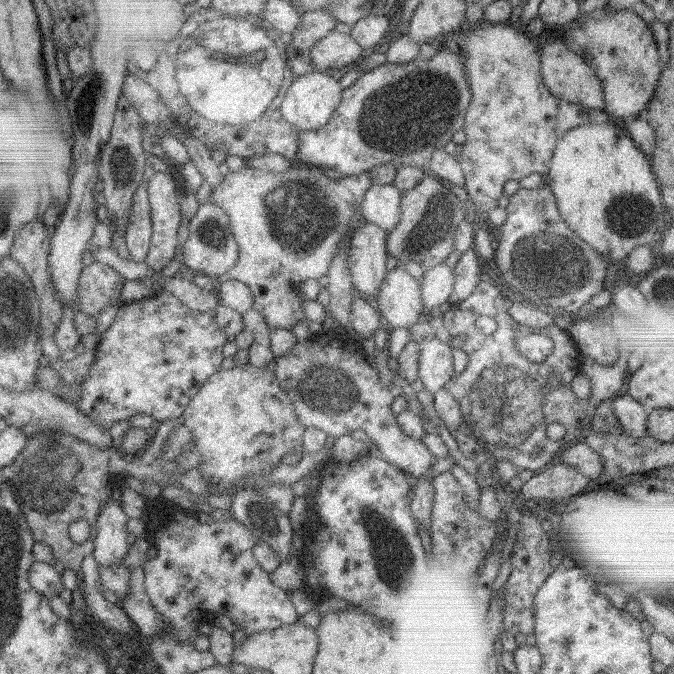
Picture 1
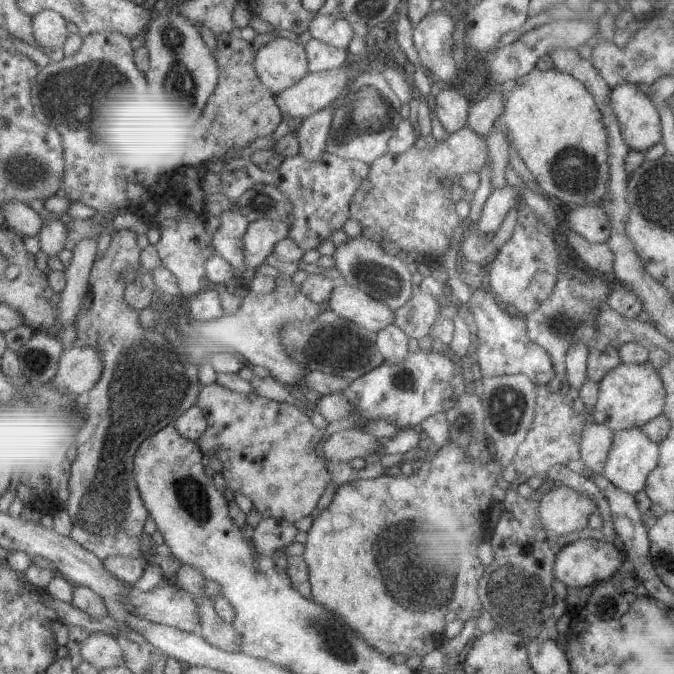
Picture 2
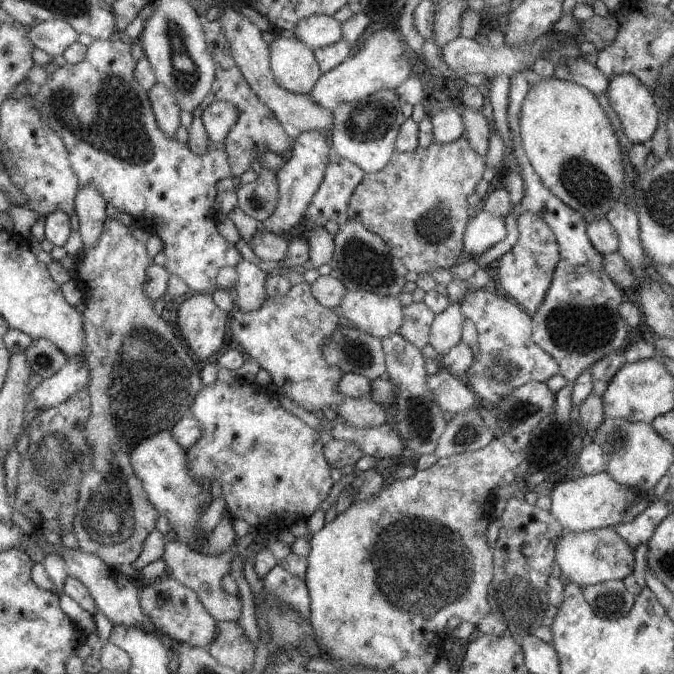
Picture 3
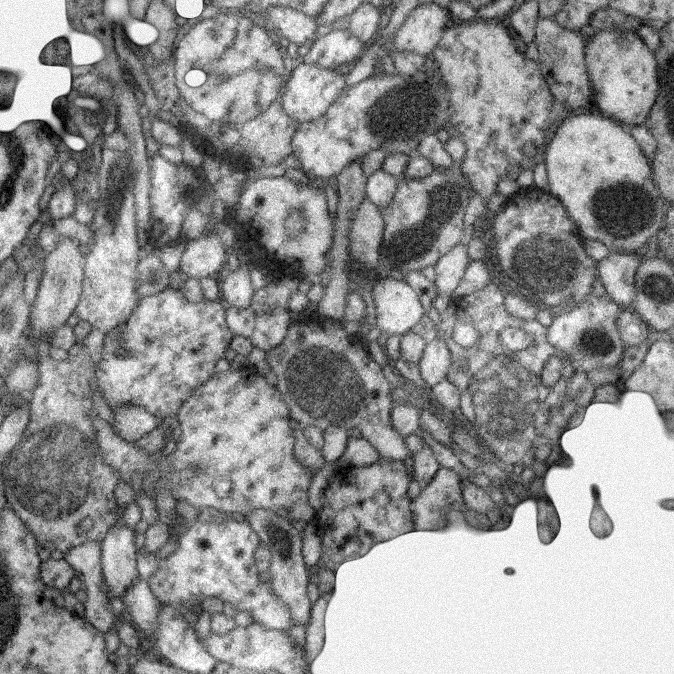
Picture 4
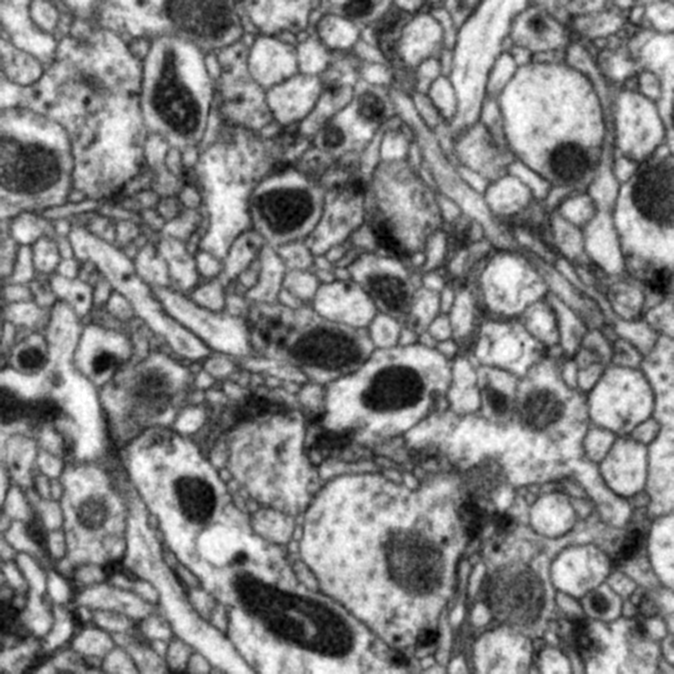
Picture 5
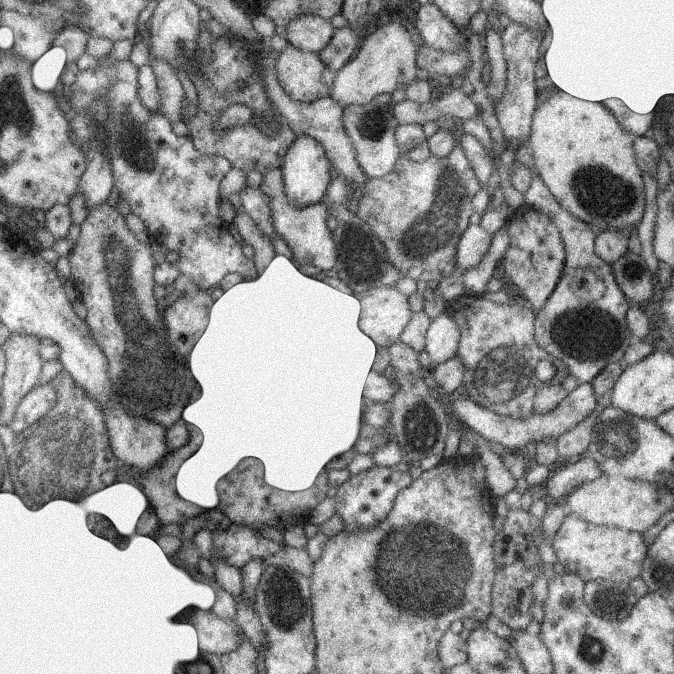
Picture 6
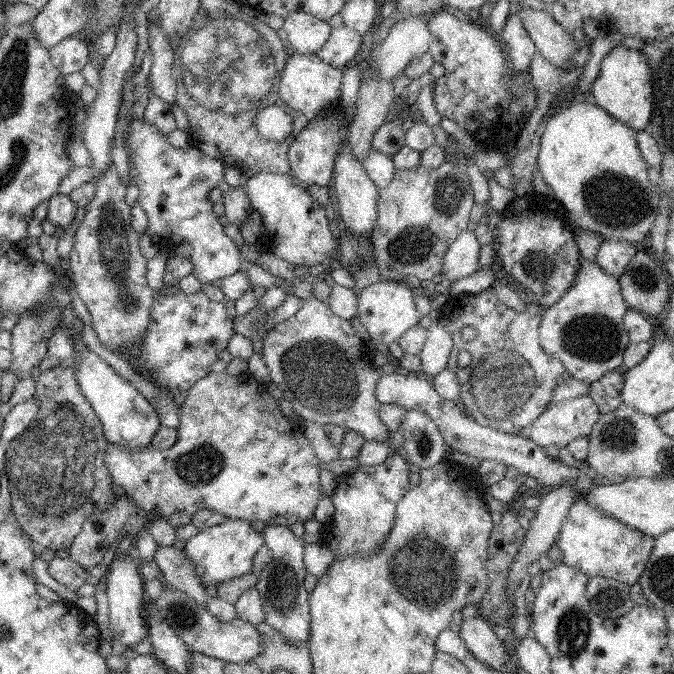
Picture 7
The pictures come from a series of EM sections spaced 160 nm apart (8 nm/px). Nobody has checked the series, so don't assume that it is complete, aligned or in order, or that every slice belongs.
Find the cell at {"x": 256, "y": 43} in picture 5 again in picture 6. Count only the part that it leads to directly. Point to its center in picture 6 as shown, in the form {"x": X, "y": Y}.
{"x": 303, "y": 76}

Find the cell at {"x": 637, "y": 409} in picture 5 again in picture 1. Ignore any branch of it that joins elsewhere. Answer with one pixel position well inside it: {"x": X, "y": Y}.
{"x": 668, "y": 379}

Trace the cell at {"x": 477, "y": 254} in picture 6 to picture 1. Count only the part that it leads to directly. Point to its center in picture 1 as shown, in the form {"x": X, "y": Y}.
{"x": 436, "y": 283}

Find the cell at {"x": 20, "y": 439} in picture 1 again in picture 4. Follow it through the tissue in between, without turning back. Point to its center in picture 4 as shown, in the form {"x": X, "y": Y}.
{"x": 8, "y": 435}

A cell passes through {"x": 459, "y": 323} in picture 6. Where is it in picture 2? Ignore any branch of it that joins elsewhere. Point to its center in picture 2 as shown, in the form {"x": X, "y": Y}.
{"x": 504, "y": 349}

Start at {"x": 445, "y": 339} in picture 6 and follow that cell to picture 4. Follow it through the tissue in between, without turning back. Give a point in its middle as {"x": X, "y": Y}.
{"x": 434, "y": 365}

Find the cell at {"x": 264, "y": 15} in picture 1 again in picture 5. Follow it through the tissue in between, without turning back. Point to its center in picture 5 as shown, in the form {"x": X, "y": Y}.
{"x": 337, "y": 34}

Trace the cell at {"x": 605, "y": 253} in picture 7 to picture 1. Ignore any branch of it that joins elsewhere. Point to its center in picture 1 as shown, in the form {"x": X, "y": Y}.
{"x": 626, "y": 299}

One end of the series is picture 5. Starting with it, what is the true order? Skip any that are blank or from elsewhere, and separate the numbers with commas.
5, 2, 3, 6, 7, 4, 1

